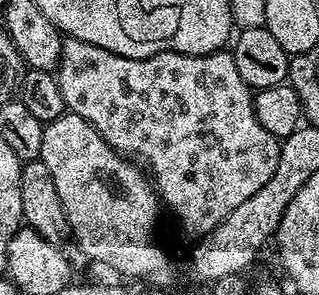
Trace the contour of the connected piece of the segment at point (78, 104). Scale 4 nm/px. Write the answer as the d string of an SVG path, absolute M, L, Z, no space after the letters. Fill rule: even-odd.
M65 37L60 65L56 67L54 73L56 83L60 85L62 100L71 113L82 116L82 120L86 120L92 125L120 154L131 156L136 160L144 158L145 163L143 162L143 165L156 187L161 203L167 209L169 206L180 217L180 226L188 234L209 235L216 226L222 224L230 216L230 212L233 212L238 204L258 192L275 172L278 165L281 139L275 138L273 134L266 132L266 128L262 128L262 124L258 124L258 118L252 103L254 91L252 87L246 84L246 80L242 80L242 76L238 73L238 64L234 64L231 53L156 54L153 58L127 58L126 56L118 56L106 48L86 44L86 40Z

